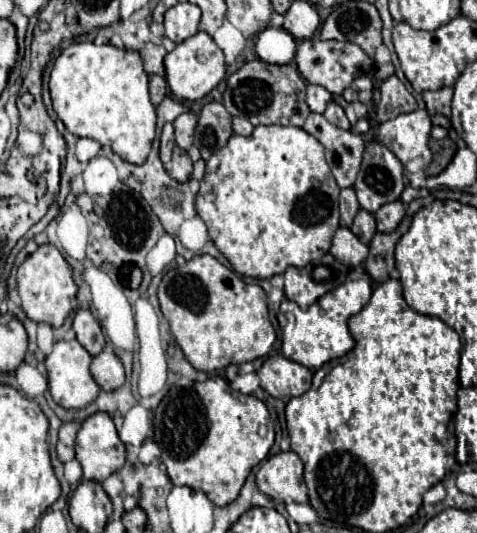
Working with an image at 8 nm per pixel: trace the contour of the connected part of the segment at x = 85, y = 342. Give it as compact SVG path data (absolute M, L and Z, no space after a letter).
M88 307L76 311L72 329L74 329L74 333L76 333L78 343L80 343L92 357L98 355L98 353L104 349L106 341L104 341L100 323L94 319L94 315L92 315L92 311L90 311Z

